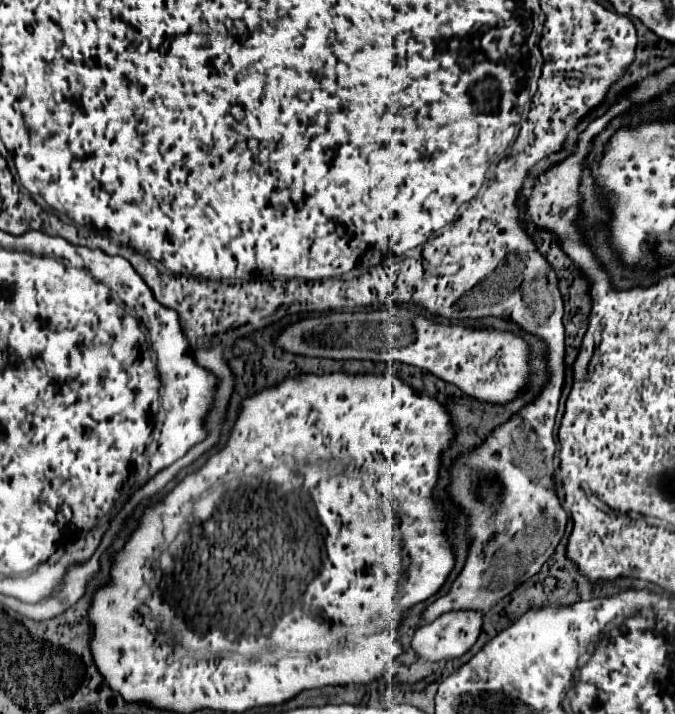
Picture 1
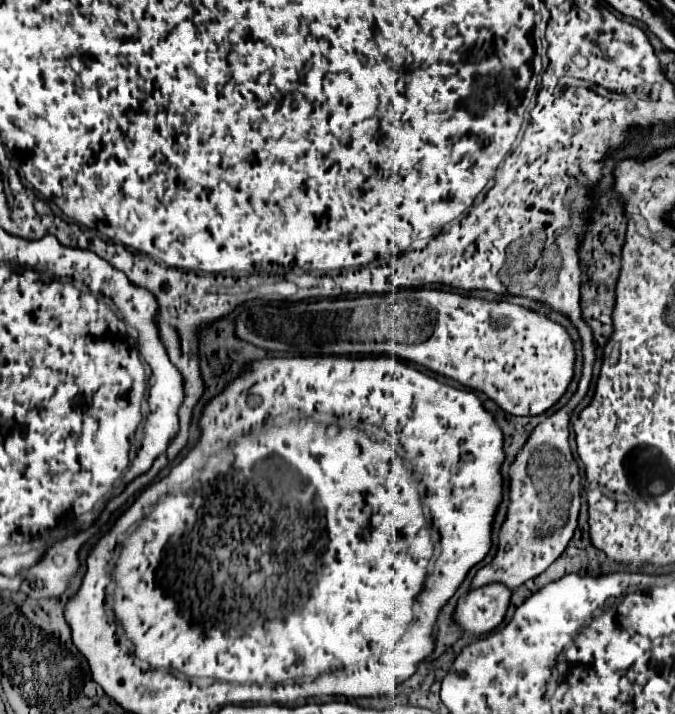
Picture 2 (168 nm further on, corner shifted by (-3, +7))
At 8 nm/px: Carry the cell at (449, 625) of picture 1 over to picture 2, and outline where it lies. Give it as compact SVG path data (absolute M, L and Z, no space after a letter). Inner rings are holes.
M488 584L470 590L458 600L456 622L466 630L466 634L484 634L502 624L512 590L506 584Z

